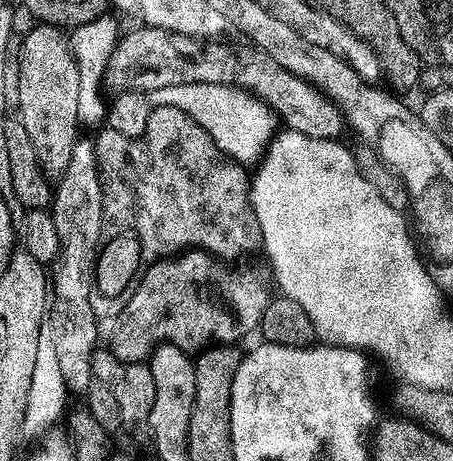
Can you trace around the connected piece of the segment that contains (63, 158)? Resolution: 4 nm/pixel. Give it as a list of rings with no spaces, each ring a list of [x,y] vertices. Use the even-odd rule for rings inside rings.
[[[38,26],[22,40],[22,53],[18,56],[18,103],[17,115],[24,130],[28,130],[28,138],[32,138],[32,147],[36,150],[36,158],[40,162],[42,172],[50,182],[57,182],[68,168],[73,146],[80,139],[80,125],[77,118],[77,95],[80,76],[77,74],[76,62],[70,53],[65,39],[58,37],[59,29],[54,26]]]

